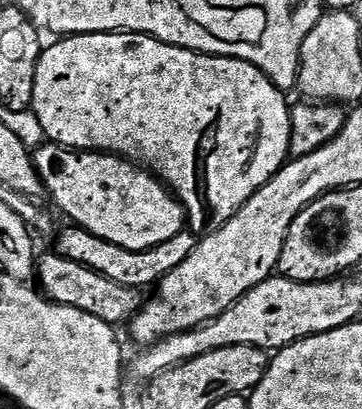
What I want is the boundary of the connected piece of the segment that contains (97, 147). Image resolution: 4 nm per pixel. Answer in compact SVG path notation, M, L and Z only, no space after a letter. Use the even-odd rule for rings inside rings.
M81 32L75 36L64 36L57 44L52 44L43 49L40 53L40 61L36 67L36 81L34 82L34 94L32 95L31 111L36 113L37 123L44 128L45 135L49 141L55 142L57 145L63 146L69 150L83 150L86 152L107 152L109 154L132 154L128 152L136 152L135 159L139 161L143 167L147 168L149 172L155 174L171 191L174 193L177 200L184 206L184 215L186 217L186 224L191 231L197 234L207 234L210 232L217 232L222 225L230 222L230 218L234 218L234 214L241 206L248 201L248 199L255 194L262 186L266 186L266 182L270 182L270 178L274 178L280 173L281 168L284 167L286 161L289 159L290 153L288 147L290 146L290 114L292 113L290 107L290 100L287 100L285 93L268 77L265 72L258 70L258 66L254 66L245 60L235 60L229 56L208 56L204 52L195 52L189 48L179 48L173 44L162 42L153 36L146 36L143 32Z

